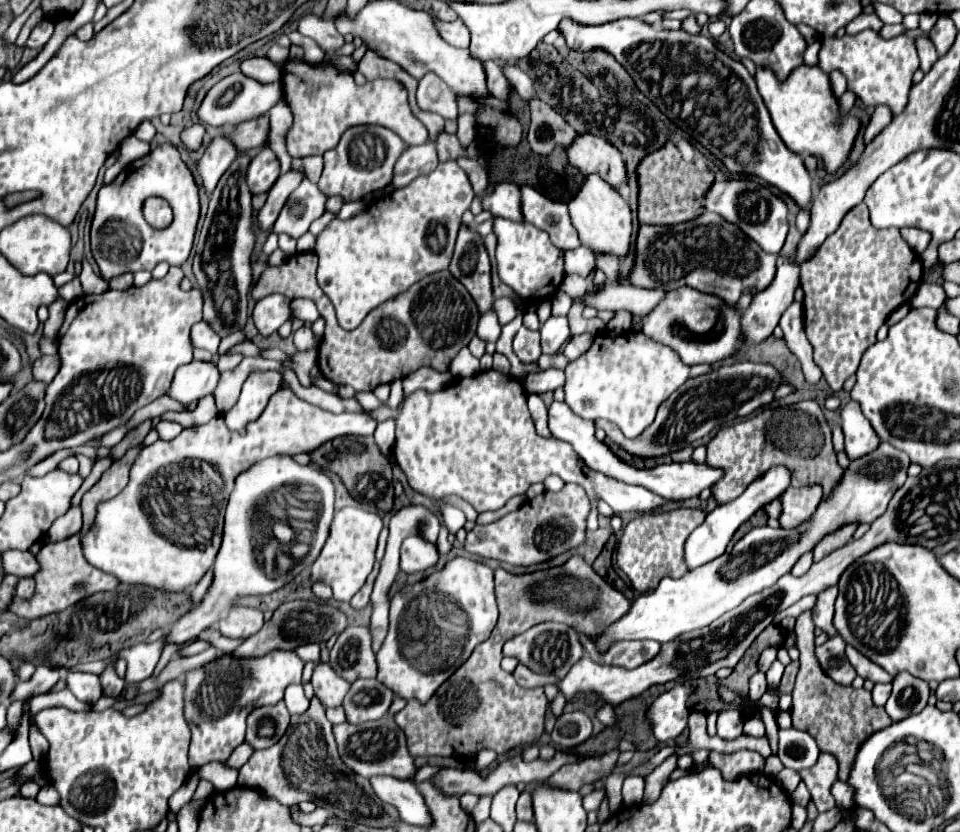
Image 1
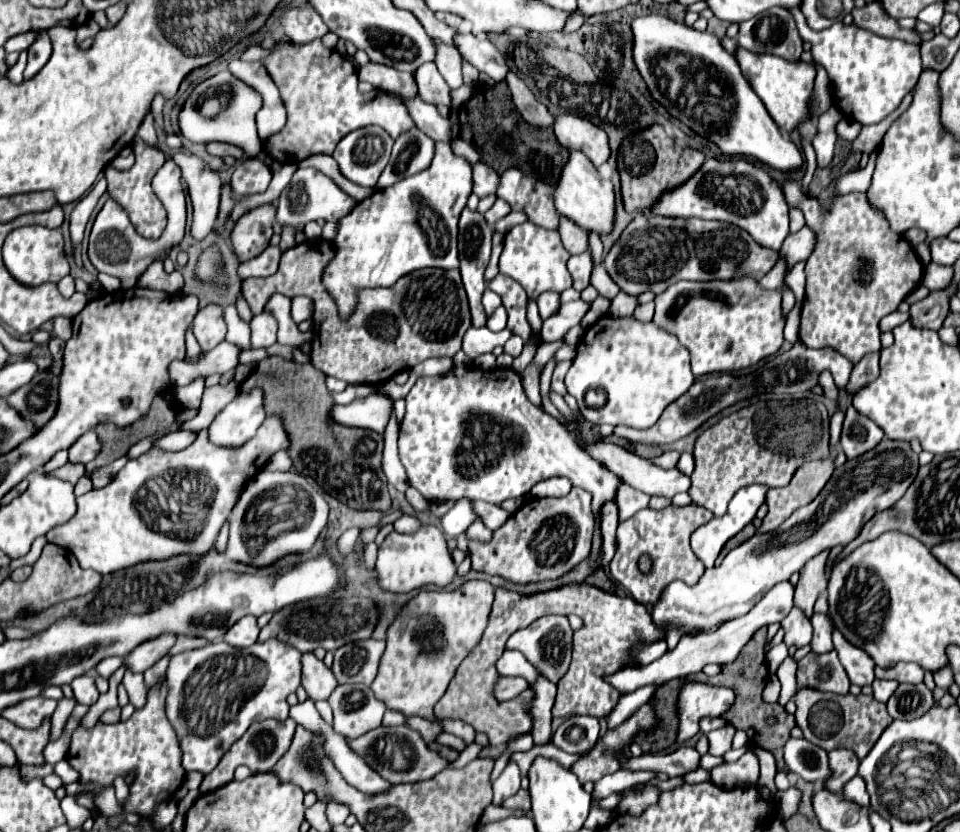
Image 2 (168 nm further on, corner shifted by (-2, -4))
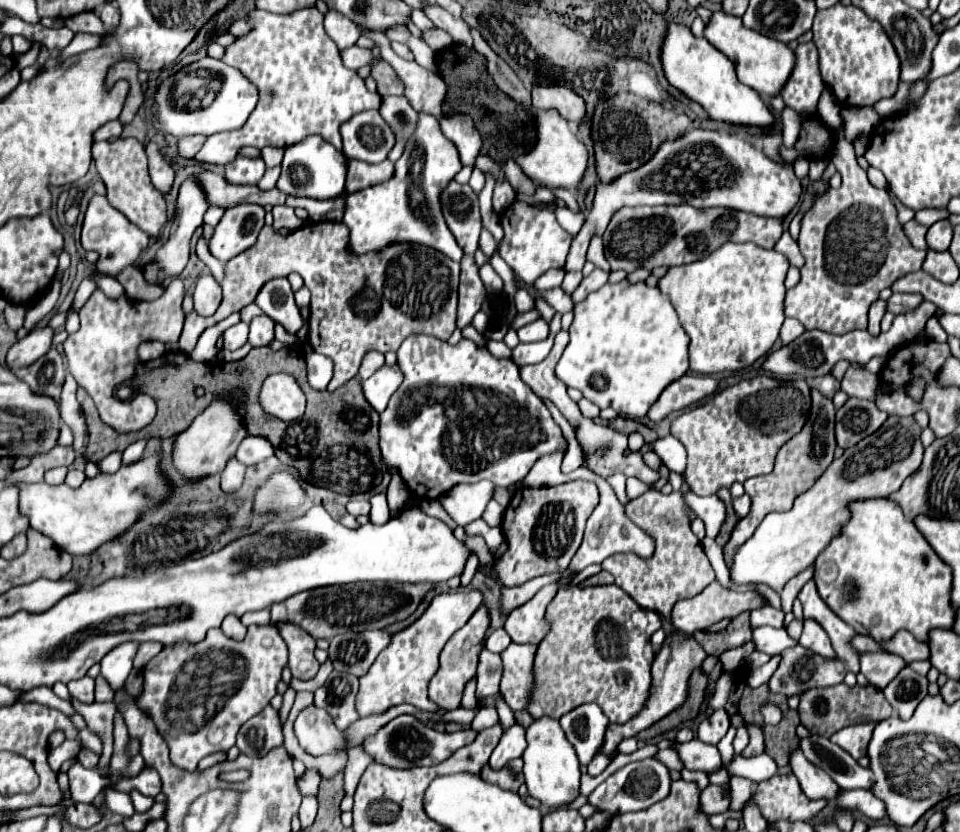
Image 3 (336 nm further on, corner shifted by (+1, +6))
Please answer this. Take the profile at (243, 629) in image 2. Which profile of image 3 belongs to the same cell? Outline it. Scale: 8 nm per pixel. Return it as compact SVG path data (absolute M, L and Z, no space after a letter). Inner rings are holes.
M227 616L223 620L223 624L221 624L221 630L223 630L223 634L227 638L233 638L233 640L243 640L245 638L245 632L247 632L247 628L235 616Z

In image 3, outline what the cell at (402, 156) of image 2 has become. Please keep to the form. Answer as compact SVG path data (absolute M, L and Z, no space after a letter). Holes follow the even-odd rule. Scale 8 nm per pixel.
M381 96L381 106L379 106L381 116L389 126L393 126L397 134L397 144L389 154L391 162L397 162L403 154L405 140L413 134L415 122L417 122L417 112L411 108L409 100L405 96Z

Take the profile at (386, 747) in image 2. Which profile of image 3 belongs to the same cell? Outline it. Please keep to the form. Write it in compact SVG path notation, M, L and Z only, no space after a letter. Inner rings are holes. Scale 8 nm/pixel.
M403 714L397 716L395 720L391 720L387 726L383 726L377 734L369 736L363 746L365 750L373 756L375 762L379 764L387 764L393 768L413 768L413 766L435 766L441 764L443 760L447 760L455 750L459 750L461 746L471 744L477 738L477 732L473 728L465 728L465 730L457 730L457 732L437 732L433 728L429 728L425 722L417 720L411 714Z

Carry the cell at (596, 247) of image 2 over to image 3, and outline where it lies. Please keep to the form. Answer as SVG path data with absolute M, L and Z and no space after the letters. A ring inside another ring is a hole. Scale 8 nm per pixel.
M549 188L559 200L565 200L567 202L567 208L571 208L573 212L577 212L579 210L579 204L577 204L577 200L575 200L575 194L571 192L571 190L567 190L567 188Z

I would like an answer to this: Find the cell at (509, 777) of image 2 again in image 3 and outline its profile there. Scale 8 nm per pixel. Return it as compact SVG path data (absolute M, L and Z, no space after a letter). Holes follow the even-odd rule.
M515 722L511 728L507 728L503 732L497 748L491 754L489 764L495 766L495 768L505 766L511 758L519 758L523 754L525 746L527 746L525 744L525 728L519 722Z

